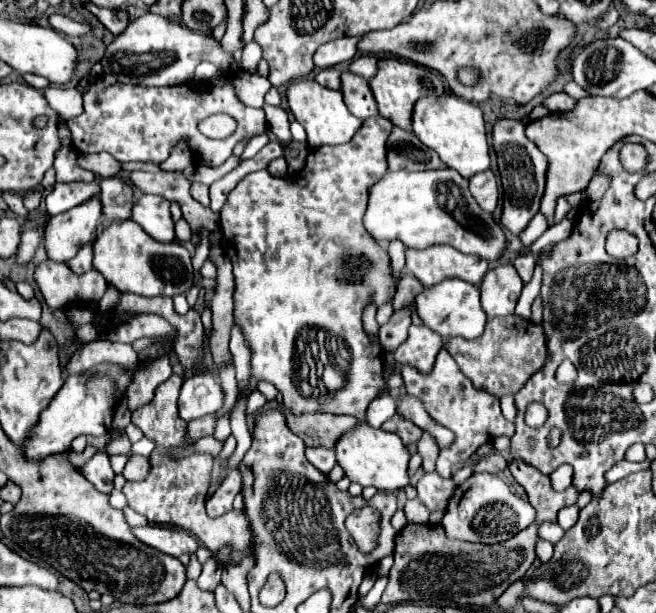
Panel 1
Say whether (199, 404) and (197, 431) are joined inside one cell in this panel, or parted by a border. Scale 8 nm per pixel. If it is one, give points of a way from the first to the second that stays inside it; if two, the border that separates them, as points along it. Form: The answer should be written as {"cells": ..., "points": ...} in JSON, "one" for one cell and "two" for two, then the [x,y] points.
{"cells":"two","points":[[188,421],[196,420],[197,418],[206,416],[207,414],[216,413]]}

